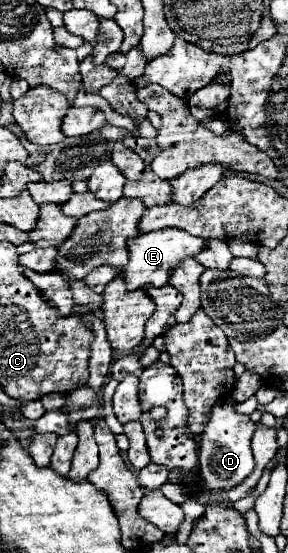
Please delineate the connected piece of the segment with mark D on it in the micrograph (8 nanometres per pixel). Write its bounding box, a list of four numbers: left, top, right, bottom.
[198,397,256,491]

